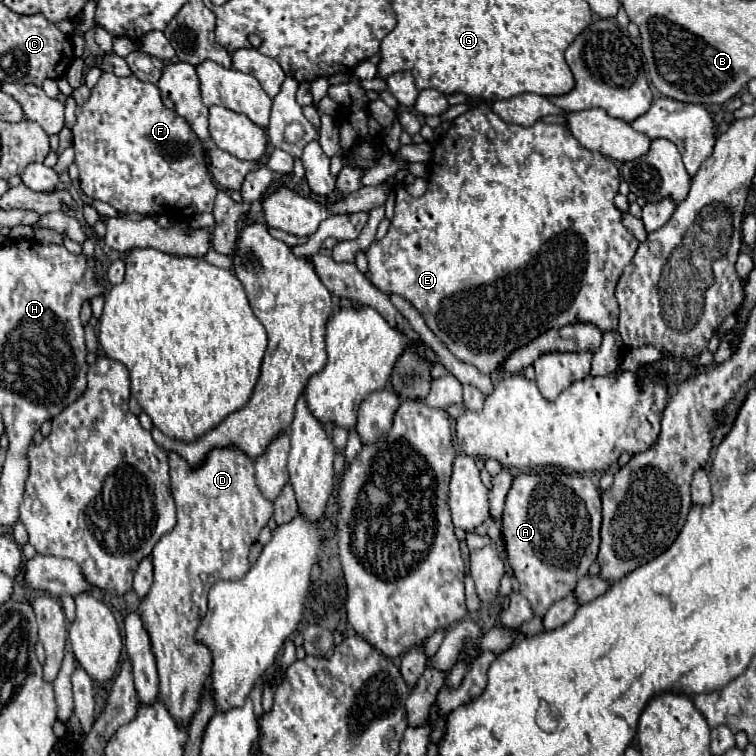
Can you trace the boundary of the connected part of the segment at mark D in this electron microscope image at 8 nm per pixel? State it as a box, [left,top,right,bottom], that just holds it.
[139,446,273,720]

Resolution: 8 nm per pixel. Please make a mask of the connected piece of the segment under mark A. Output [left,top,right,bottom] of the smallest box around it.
[501,472,601,616]

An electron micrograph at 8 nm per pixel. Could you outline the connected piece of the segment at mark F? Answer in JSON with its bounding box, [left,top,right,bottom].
[73,74,217,222]

